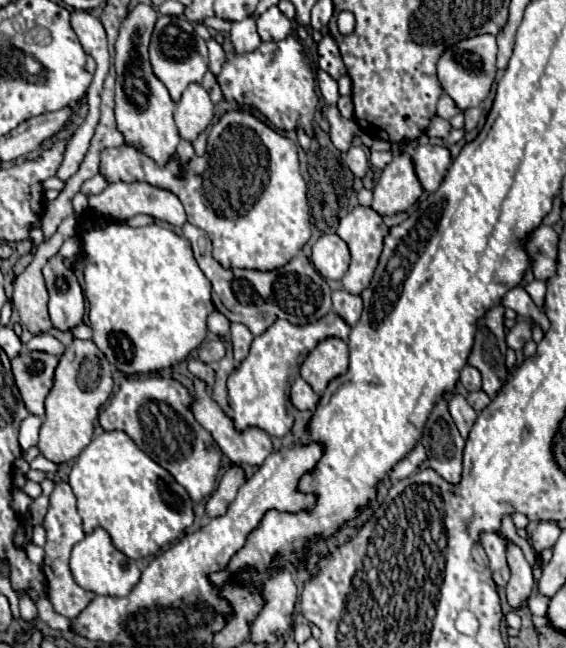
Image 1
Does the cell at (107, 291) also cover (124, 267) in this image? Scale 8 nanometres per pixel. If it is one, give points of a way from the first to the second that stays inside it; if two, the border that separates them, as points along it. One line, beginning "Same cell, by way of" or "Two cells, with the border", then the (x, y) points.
Same cell, by way of (114, 270)

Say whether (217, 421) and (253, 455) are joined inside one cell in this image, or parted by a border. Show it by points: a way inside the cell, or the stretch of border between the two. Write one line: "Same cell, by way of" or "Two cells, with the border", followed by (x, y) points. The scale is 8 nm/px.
Same cell, by way of (251, 455)

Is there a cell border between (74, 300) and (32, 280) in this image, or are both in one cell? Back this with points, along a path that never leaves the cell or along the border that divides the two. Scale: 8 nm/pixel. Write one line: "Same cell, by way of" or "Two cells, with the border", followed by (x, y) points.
Two cells, with the border (44, 277), (45, 286), (49, 295), (47, 308), (53, 328)

